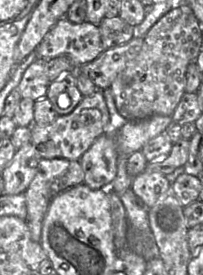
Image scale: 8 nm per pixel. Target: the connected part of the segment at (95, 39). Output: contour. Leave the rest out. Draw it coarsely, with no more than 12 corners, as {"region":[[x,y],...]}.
{"region":[[61,18],[34,50],[74,70],[103,51],[99,26]]}

